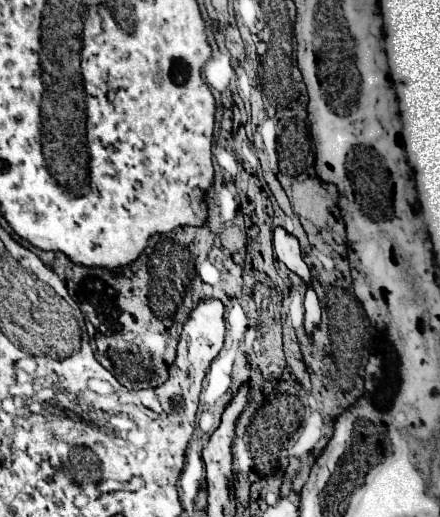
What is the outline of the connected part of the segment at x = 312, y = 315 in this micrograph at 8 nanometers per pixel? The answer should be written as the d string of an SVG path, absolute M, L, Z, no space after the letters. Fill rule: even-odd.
M309 288L307 296L305 296L305 330L307 330L307 334L311 336L319 324L321 324L321 304L319 304L317 294Z

